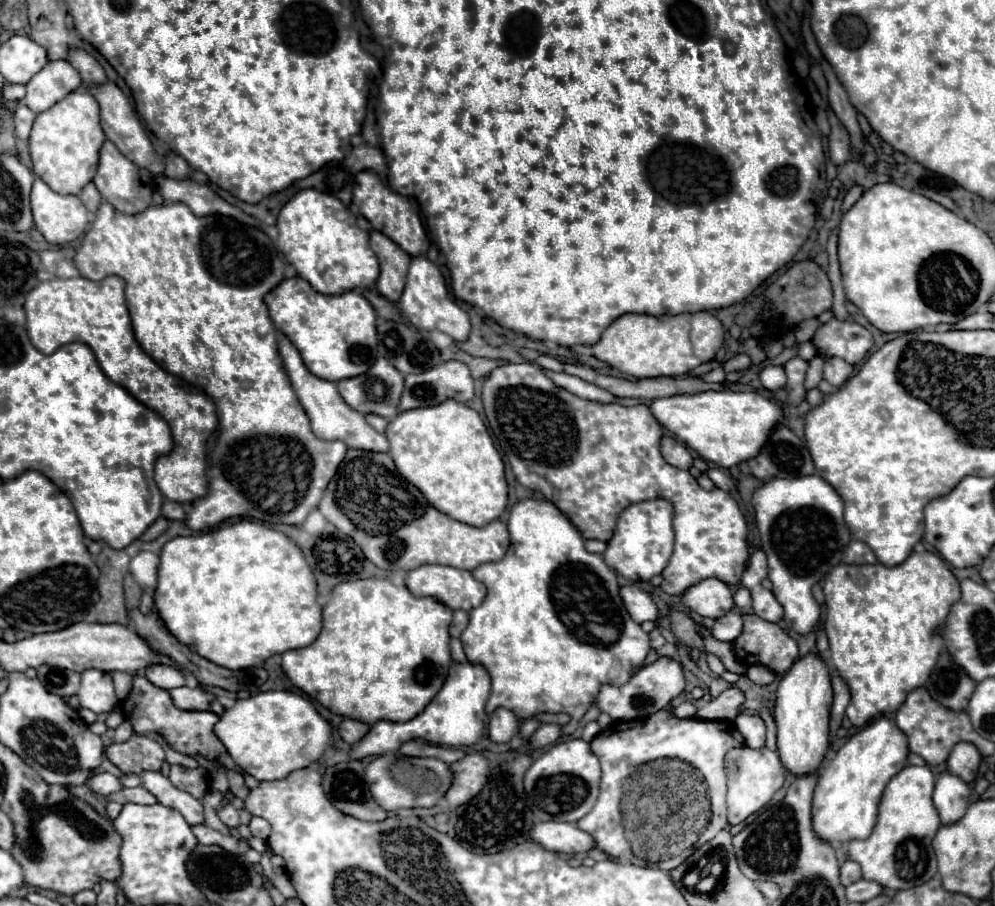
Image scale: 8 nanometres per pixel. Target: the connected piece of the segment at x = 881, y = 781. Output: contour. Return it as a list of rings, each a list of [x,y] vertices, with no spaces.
[[[878,717],[878,719],[870,721],[862,731],[852,735],[844,743],[844,747],[836,753],[836,757],[824,765],[824,769],[818,777],[818,785],[814,789],[814,799],[812,799],[814,833],[828,843],[866,839],[872,833],[872,827],[876,825],[876,807],[880,805],[880,795],[884,793],[888,779],[892,779],[892,775],[896,775],[896,771],[900,771],[900,767],[906,767],[908,755],[910,755],[910,751],[908,751],[908,743],[904,743],[904,735],[900,735],[900,731],[896,731],[896,723],[892,723],[892,719],[888,719],[888,717]]]

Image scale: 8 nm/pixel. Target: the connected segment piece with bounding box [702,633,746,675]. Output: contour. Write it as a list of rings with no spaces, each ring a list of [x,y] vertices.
[[[710,633],[702,635],[702,639],[704,639],[706,651],[712,653],[712,655],[716,655],[716,657],[724,663],[724,667],[726,667],[728,671],[738,673],[738,675],[744,675],[744,673],[746,673],[746,667],[744,667],[742,663],[738,663],[736,657],[732,655],[732,643],[720,643],[720,641],[716,641]]]

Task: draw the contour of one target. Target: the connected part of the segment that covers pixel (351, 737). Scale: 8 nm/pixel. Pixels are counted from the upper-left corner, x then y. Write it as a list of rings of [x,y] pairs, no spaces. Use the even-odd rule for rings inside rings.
[[[344,719],[344,721],[340,723],[338,731],[340,731],[342,739],[352,745],[352,743],[358,743],[364,735],[368,735],[370,725],[368,725],[368,723],[360,723],[360,721],[356,721],[356,719]]]

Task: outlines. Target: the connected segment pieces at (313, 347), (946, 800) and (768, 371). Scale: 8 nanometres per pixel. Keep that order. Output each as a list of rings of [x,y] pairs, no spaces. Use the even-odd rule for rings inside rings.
[[[290,277],[290,279],[284,279],[278,287],[274,287],[266,295],[266,305],[268,305],[270,319],[274,321],[276,329],[280,329],[292,341],[292,345],[300,351],[304,365],[316,377],[326,379],[326,381],[340,381],[340,379],[356,377],[368,371],[368,367],[372,367],[372,363],[376,361],[376,311],[368,303],[368,299],[360,295],[358,291],[344,291],[340,295],[324,295],[324,293],[314,291],[310,283],[304,281],[302,277]]]
[[[944,771],[936,781],[936,789],[934,789],[934,807],[940,815],[940,821],[956,823],[956,819],[962,819],[970,803],[968,799],[970,799],[968,783]]]
[[[766,367],[760,373],[760,381],[768,391],[778,391],[786,385],[786,373],[782,367]]]

